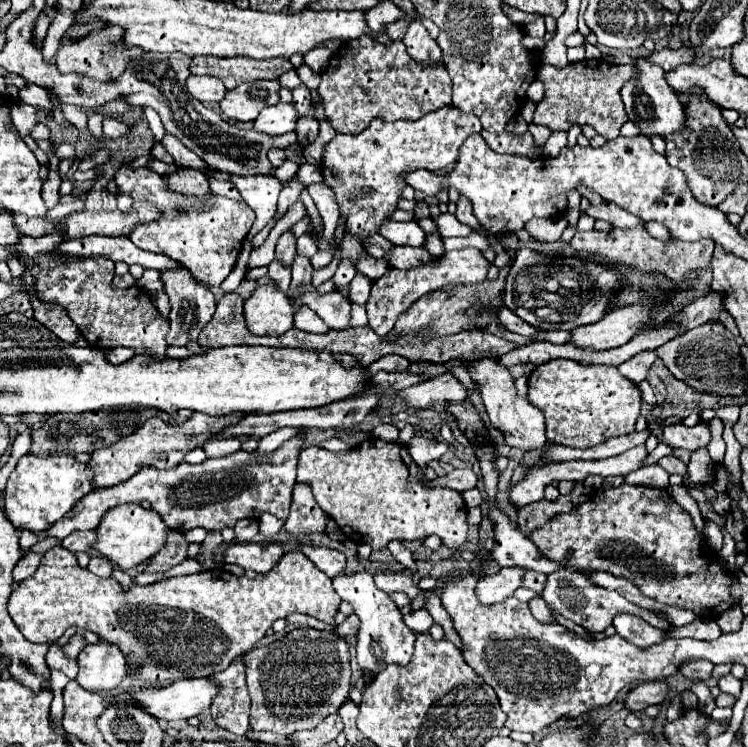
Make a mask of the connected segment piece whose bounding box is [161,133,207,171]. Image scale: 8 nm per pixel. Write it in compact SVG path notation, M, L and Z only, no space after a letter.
M165 135L163 137L163 147L167 149L167 153L175 159L175 163L179 165L179 167L189 167L189 169L201 169L203 171L203 167L207 167L205 165L205 161L203 159L199 159L197 155L193 155L193 151L189 151L177 137L173 137L173 135Z

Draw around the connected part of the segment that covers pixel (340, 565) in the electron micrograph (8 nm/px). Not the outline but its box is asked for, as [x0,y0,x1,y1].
[303,547,345,577]

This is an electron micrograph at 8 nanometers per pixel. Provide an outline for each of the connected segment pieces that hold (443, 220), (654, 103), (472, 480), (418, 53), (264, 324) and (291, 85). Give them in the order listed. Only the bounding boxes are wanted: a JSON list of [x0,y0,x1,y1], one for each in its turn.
[[435,213,465,237],[621,57,687,137],[433,469,477,493],[403,21,443,65],[245,285,295,335],[279,69,301,91]]

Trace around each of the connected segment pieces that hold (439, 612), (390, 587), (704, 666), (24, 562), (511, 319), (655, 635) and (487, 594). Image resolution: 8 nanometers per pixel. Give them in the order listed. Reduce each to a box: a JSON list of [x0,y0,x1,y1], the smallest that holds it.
[[424,594,463,653],[375,573,419,595],[681,661,713,681],[13,553,37,581],[497,305,537,335],[613,615,667,649],[475,567,525,605]]

